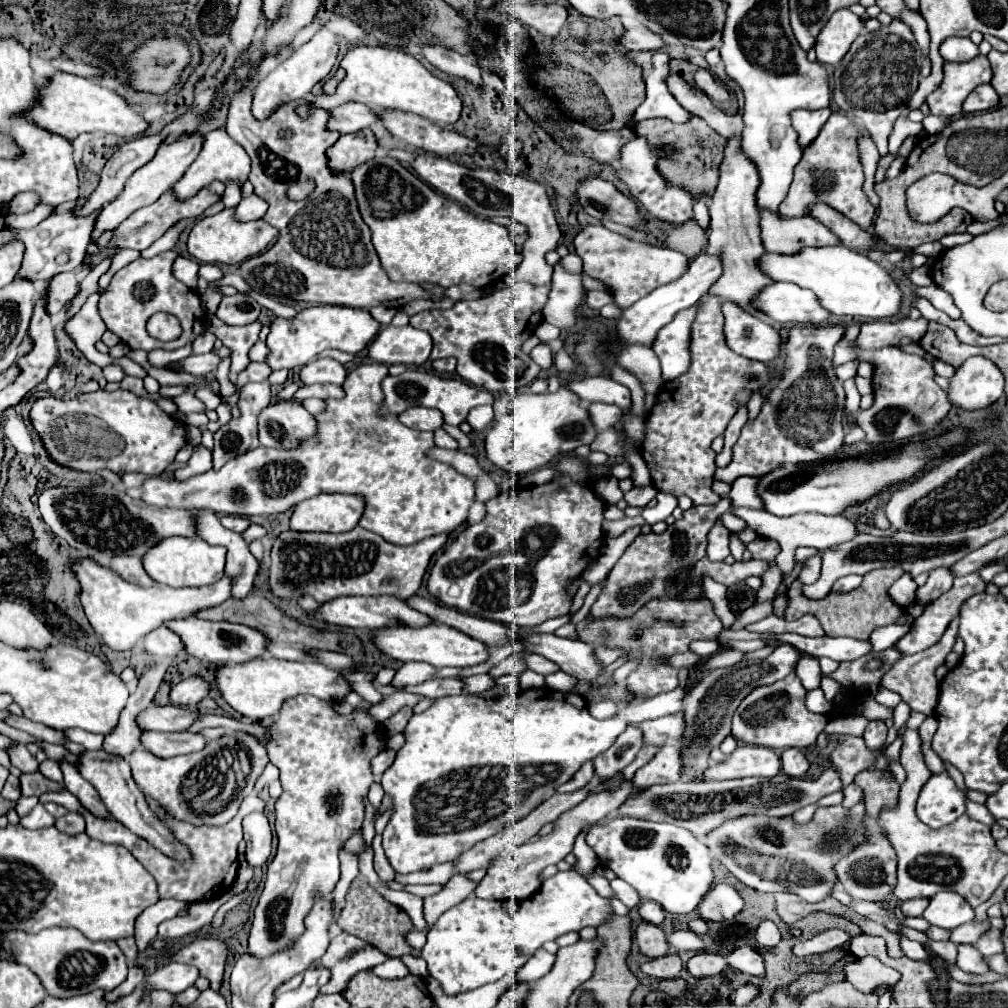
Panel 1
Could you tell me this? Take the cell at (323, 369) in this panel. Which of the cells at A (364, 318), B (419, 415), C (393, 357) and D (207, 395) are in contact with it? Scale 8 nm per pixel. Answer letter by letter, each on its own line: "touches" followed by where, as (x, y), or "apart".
A: touches (310, 361)
B: apart
C: apart
D: apart

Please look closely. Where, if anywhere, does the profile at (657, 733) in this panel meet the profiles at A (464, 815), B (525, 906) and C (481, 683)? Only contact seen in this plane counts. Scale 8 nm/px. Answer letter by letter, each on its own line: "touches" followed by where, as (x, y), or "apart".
A: touches (661, 717)
B: apart
C: apart

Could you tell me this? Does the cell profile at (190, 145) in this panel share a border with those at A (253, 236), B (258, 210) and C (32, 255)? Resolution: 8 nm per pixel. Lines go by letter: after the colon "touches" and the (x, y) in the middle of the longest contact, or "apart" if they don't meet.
A: apart
B: apart
C: touches (92, 228)

